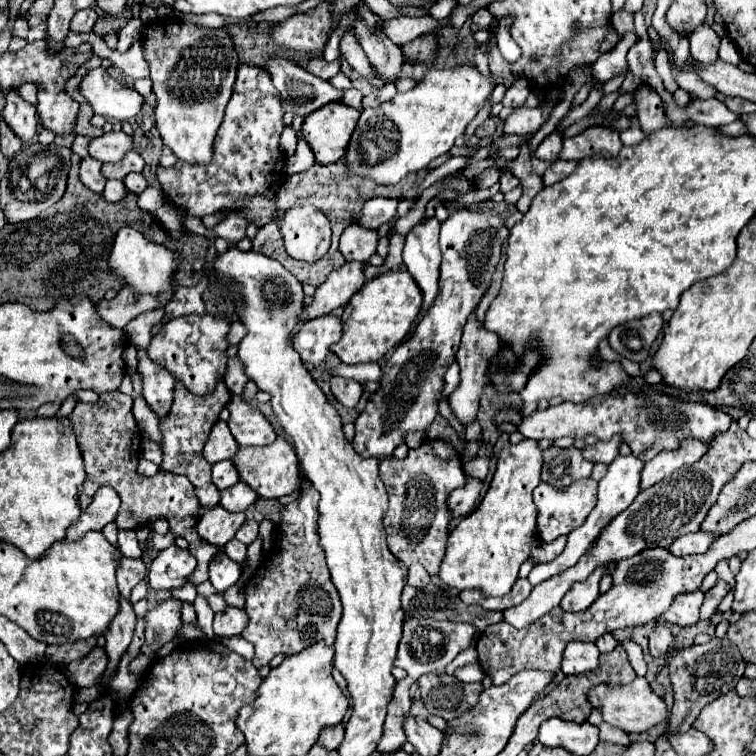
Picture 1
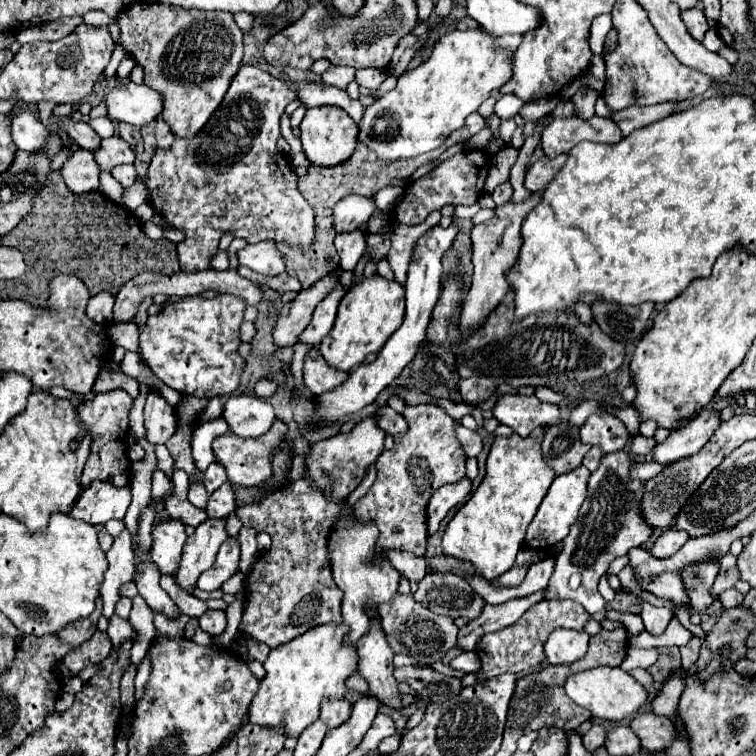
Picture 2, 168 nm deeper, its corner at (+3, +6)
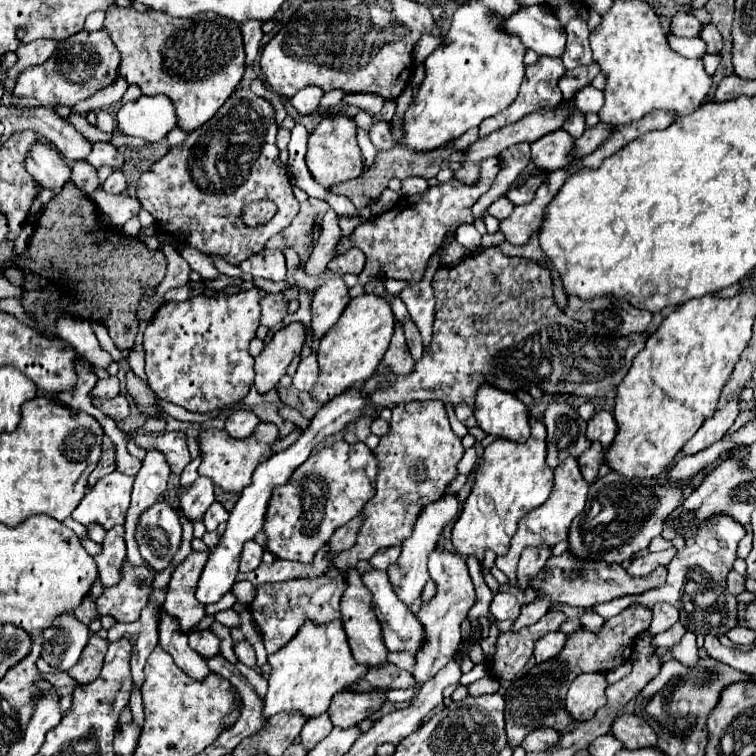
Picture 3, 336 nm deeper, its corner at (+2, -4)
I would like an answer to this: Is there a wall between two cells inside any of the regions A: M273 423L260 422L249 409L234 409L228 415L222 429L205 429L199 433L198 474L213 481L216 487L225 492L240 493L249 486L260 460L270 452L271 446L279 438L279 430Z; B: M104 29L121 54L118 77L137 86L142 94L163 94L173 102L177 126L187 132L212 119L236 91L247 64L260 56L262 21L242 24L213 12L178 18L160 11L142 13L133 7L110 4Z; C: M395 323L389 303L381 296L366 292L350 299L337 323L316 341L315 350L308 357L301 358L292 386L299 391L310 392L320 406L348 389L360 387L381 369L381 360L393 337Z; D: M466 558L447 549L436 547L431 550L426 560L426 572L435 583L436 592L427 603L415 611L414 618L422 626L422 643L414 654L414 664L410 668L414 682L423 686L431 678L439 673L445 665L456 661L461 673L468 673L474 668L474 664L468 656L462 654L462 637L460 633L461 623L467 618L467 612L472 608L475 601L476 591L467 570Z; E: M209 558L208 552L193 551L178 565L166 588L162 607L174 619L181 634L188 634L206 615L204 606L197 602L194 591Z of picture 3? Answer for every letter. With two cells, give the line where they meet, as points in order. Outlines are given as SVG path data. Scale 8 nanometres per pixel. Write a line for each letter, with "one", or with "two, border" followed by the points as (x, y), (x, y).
A: two, border (259, 421), (252, 432), (243, 438), (232, 436), (223, 427)
B: two, border (240, 24), (239, 28), (246, 64)
C: two, border (314, 350), (318, 374), (310, 391)
D: one
E: one

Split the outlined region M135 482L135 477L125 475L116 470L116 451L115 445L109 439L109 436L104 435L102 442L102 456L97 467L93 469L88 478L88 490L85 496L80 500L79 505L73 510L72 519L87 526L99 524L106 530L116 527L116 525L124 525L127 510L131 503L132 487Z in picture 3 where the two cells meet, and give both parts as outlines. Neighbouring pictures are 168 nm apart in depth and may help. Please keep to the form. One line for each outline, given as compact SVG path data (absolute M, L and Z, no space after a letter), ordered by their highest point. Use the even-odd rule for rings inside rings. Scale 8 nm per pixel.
M104 435L104 439L102 442L102 456L101 460L99 460L99 464L97 467L93 469L88 478L88 488L96 485L97 482L100 481L101 478L105 478L107 475L110 475L116 471L116 451L115 445L109 439L109 436Z
M113 471L86 490L70 517L81 525L99 524L106 530L124 525L134 482L135 477Z

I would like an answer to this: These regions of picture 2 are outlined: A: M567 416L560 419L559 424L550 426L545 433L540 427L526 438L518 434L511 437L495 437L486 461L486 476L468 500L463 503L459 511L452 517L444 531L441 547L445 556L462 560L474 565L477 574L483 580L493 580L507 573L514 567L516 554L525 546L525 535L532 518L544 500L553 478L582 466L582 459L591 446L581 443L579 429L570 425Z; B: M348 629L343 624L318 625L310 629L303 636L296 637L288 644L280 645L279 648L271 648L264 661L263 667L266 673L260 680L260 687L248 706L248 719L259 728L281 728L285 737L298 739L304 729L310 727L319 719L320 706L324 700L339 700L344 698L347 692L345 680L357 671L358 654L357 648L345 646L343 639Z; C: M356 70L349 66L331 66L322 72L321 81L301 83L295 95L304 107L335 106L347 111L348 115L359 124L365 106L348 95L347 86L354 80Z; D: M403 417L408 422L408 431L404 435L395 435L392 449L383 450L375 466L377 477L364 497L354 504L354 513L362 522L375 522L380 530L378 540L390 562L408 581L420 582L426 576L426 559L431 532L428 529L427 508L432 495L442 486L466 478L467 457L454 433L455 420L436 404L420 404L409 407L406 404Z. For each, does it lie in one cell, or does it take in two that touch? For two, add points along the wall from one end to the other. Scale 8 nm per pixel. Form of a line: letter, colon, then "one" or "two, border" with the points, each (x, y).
A: two, border (545, 433), (540, 444), (541, 456), (557, 475)
B: one
C: two, border (321, 81), (327, 81), (330, 84), (335, 84), (345, 89)
D: two, border (384, 551), (389, 549), (410, 551), (424, 558)

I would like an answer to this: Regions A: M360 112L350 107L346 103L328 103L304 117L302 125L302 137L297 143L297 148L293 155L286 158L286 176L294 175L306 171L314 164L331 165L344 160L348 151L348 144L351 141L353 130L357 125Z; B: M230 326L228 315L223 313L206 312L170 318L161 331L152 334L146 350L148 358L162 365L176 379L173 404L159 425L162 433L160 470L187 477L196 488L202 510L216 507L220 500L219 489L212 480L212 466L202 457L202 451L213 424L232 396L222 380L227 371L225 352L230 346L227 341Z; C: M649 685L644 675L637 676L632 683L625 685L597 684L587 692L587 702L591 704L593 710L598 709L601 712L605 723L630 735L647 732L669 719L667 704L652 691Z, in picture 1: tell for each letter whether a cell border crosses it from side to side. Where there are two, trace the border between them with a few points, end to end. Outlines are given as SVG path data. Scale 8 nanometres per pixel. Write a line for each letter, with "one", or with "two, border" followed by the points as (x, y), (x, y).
A: two, border (301, 137), (308, 144), (315, 163)
B: two, border (221, 380), (217, 382), (213, 390), (201, 395), (188, 390), (179, 380), (176, 381)
C: one

